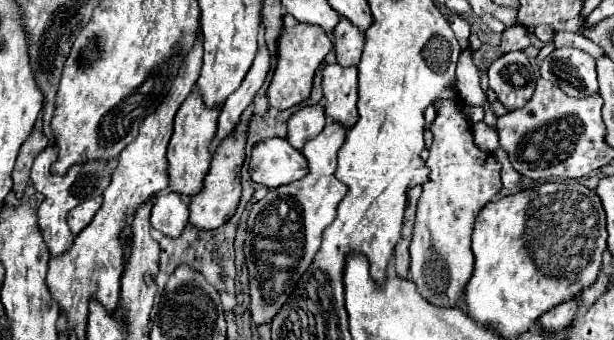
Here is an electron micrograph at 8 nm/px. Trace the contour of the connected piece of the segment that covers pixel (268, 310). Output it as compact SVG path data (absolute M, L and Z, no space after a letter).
M328 121L322 133L310 139L302 153L308 159L308 175L290 185L272 189L262 201L252 205L248 215L250 235L246 237L246 265L250 269L250 313L252 323L272 321L280 311L300 275L310 267L324 229L334 221L338 203L348 187L336 179L336 155L346 137L346 129L338 121Z

